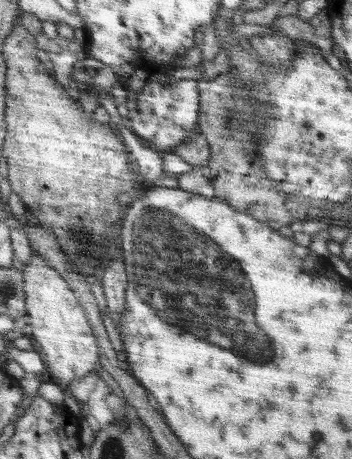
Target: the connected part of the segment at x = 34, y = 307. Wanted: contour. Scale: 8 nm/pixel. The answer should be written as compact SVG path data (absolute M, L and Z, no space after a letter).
M36 252L24 265L21 274L24 280L24 293L26 293L26 313L29 318L28 335L40 345L41 355L51 379L57 383L69 385L73 380L90 373L96 374L100 366L100 348L96 348L97 338L94 338L93 327L90 326L89 320L84 318L85 310L82 310L83 307L78 304L74 296L75 292L69 287L68 281L54 271L46 259Z

